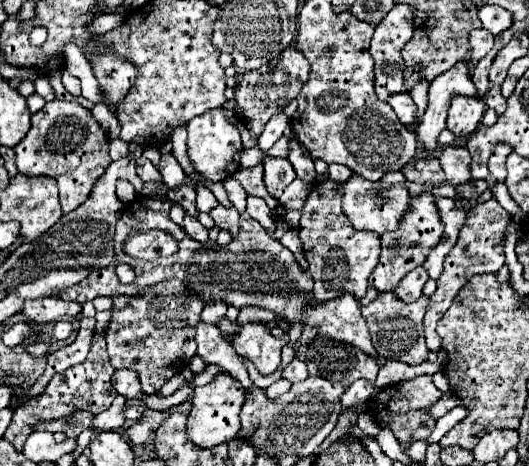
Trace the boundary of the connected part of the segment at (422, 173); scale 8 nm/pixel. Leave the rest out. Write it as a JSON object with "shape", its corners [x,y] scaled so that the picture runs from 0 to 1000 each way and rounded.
{"shape":[[[824,335],[786,343],[783,352],[771,352],[767,361],[760,361],[760,369],[771,386],[790,386],[790,391],[809,391],[809,395],[839,391],[839,365]]]}

